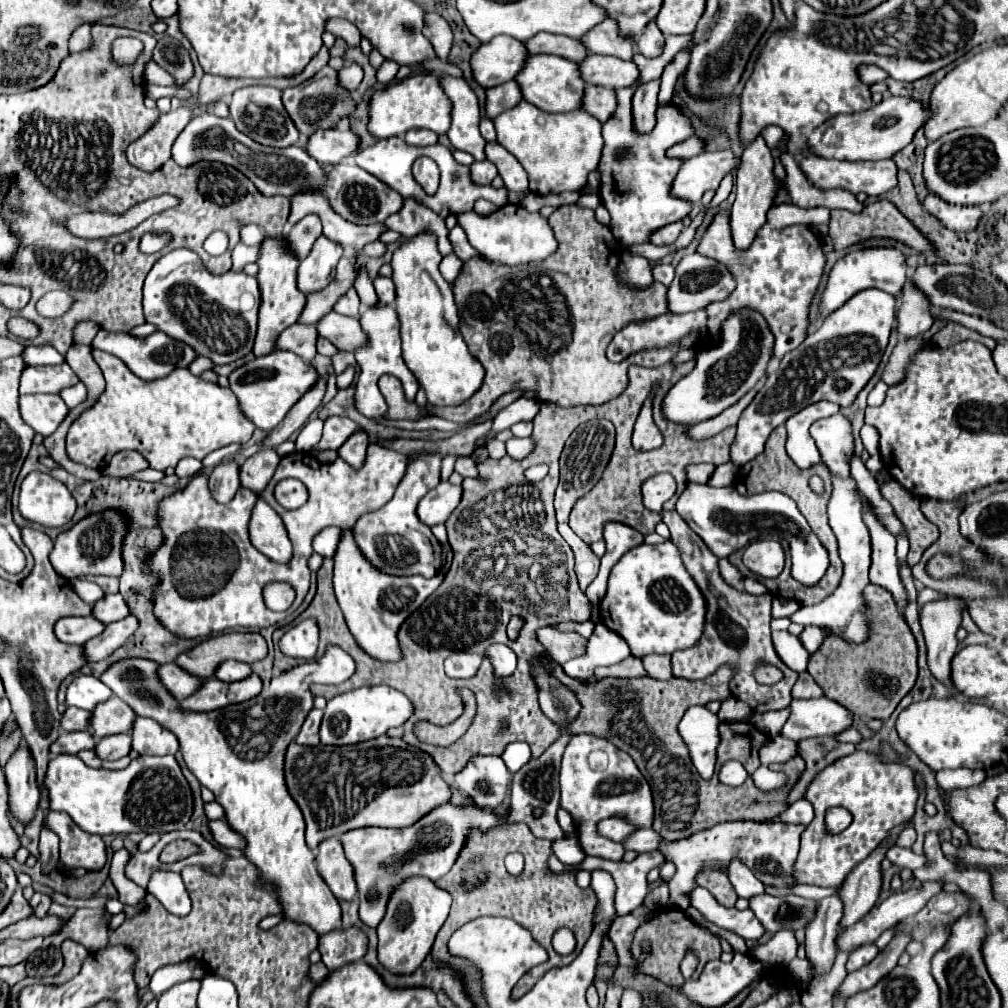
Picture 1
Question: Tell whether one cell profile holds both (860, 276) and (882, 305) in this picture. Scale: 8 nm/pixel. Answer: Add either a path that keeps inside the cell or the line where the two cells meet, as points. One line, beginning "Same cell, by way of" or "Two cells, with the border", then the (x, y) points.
Two cells, with the border (828, 315), (838, 311), (848, 300), (853, 299), (856, 294), (869, 289), (878, 289), (879, 291), (887, 292), (887, 295), (894, 296), (897, 314)

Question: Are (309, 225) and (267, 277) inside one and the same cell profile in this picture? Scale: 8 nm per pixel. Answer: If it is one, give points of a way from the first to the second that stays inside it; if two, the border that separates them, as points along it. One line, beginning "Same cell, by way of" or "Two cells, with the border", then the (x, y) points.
Two cells, with the border (282, 238), (286, 246), (289, 247), (289, 251), (300, 261)

